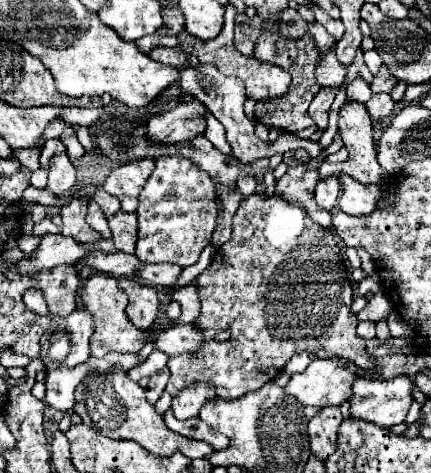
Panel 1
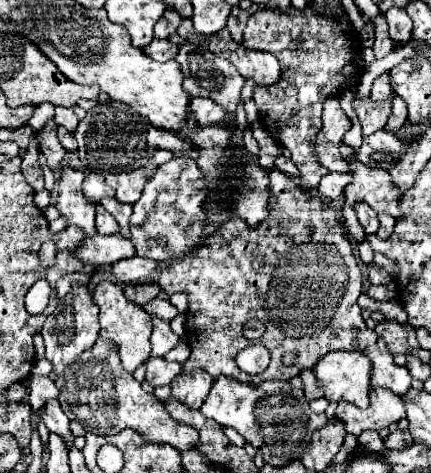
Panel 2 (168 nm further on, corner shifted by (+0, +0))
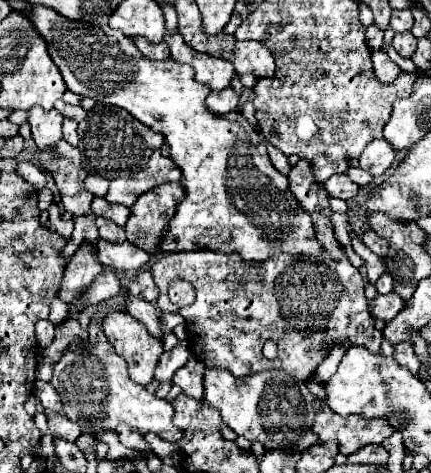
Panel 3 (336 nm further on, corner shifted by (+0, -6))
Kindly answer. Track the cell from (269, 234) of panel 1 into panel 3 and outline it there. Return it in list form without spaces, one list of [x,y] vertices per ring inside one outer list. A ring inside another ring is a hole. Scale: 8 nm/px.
[[[300,159],[292,167],[288,179],[294,197],[314,219],[316,239],[324,247],[320,257],[280,253],[264,263],[246,263],[238,253],[190,251],[166,253],[150,267],[160,289],[158,307],[162,311],[180,313],[186,319],[190,349],[206,367],[222,367],[236,377],[272,369],[276,361],[262,355],[262,345],[268,339],[278,345],[280,369],[298,381],[306,381],[314,375],[324,359],[322,349],[326,345],[362,345],[372,353],[380,353],[382,331],[374,327],[374,319],[368,311],[360,271],[352,267],[334,237],[328,191],[314,179],[306,159]],[[176,277],[190,281],[196,289],[196,301],[190,307],[172,307],[168,299],[168,283]]]

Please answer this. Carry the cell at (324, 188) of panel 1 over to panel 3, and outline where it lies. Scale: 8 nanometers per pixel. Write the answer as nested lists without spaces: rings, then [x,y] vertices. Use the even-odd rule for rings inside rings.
[[[342,173],[342,175],[332,175],[330,179],[326,179],[326,183],[324,183],[324,187],[328,189],[328,193],[332,195],[332,197],[340,197],[340,199],[352,199],[356,193],[358,193],[358,189],[360,189],[360,185],[356,185],[354,181],[350,181],[350,177],[346,175],[346,173]]]

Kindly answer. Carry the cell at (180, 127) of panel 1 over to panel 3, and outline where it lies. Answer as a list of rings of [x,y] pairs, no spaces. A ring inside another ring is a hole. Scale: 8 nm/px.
[[[230,87],[222,93],[210,93],[206,99],[206,105],[210,107],[210,111],[214,111],[216,115],[226,115],[230,111],[234,111],[238,107],[240,95]]]

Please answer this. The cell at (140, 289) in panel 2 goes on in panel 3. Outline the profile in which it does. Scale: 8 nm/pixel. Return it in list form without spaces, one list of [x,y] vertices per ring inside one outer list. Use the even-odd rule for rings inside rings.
[[[140,271],[136,277],[132,277],[132,281],[128,285],[128,293],[136,295],[144,301],[154,303],[158,299],[158,287],[152,279],[152,273],[150,271]]]

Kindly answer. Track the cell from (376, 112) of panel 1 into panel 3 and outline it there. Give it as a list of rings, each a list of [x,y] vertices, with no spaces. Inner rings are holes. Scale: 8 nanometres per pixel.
[[[374,51],[372,53],[372,61],[374,61],[376,77],[382,83],[392,83],[400,75],[400,67],[394,61],[390,61],[390,57],[384,51]]]

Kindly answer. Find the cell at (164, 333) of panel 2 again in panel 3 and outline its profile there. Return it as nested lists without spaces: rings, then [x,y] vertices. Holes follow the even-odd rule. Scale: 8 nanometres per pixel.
[[[124,293],[124,307],[126,307],[126,313],[130,313],[134,319],[144,323],[154,337],[162,339],[162,329],[158,323],[160,313],[154,303],[148,303],[148,301],[142,301],[138,297],[130,297],[128,293]]]

